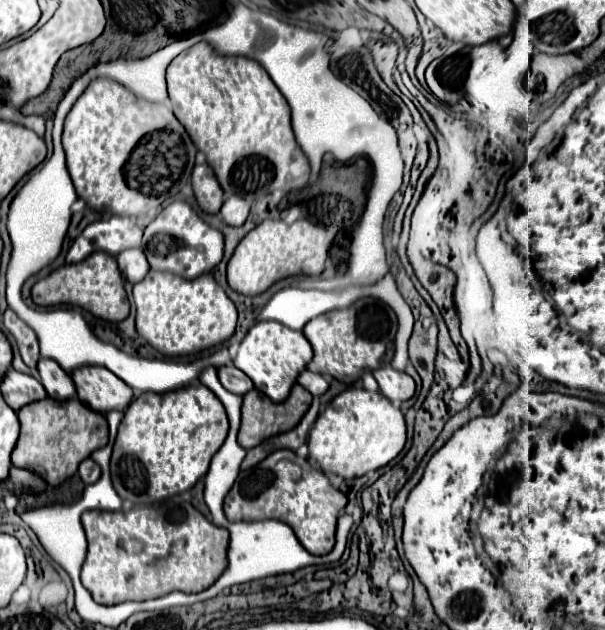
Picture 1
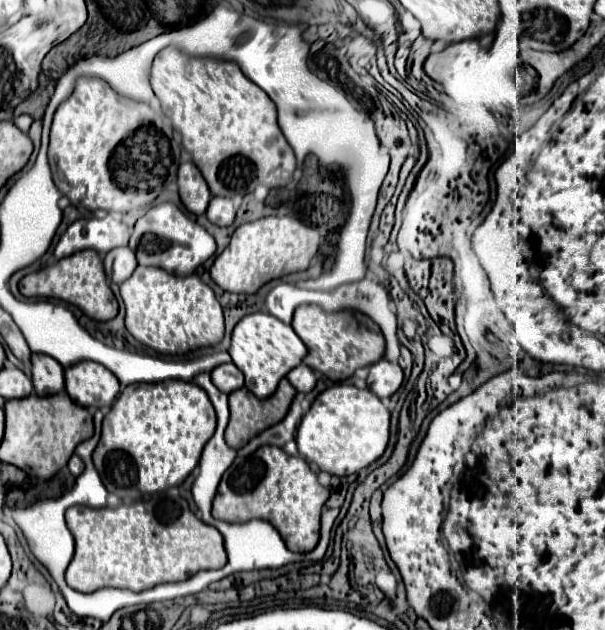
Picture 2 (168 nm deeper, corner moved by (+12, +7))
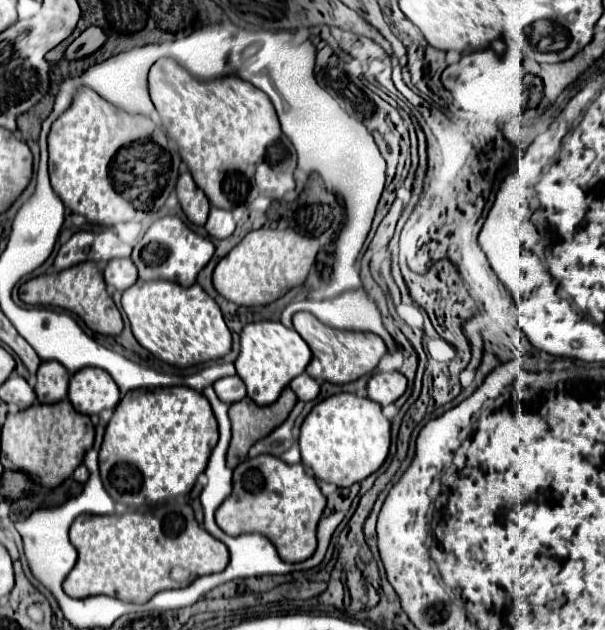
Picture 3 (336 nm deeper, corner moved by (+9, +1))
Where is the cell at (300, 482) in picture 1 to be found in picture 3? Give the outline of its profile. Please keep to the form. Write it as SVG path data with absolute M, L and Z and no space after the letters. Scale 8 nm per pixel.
M259 455L233 471L233 493L215 511L215 519L227 535L263 533L285 563L299 563L309 559L317 547L315 529L325 503L317 481L301 463L287 465L279 457Z

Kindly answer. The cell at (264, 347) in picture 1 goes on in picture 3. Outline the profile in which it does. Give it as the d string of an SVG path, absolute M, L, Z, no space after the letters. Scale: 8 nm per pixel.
M257 321L245 325L241 331L241 353L235 361L235 369L247 387L247 397L257 405L271 405L283 387L305 371L309 361L311 349L295 329L287 329L281 321Z

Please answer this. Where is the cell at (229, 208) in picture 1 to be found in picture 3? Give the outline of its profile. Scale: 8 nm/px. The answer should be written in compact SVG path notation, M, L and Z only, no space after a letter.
M211 209L209 211L209 219L205 223L205 229L207 233L213 237L213 239L225 239L229 237L233 231L235 231L235 221L233 221L233 215L231 211L225 211L225 209Z

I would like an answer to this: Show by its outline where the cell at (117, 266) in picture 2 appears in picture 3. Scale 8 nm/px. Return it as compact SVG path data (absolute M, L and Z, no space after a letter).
M111 259L103 271L109 291L125 291L137 281L137 267L131 259Z

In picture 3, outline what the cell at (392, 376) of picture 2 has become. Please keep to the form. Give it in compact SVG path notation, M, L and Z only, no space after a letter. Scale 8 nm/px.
M379 371L367 383L369 399L379 405L395 403L405 393L405 389L407 389L407 379L399 371L391 371L391 373Z

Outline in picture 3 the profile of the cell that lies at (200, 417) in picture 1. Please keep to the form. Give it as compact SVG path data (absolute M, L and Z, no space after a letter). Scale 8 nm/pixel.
M159 387L129 391L117 405L99 451L99 469L103 487L113 501L127 507L141 507L147 503L159 503L177 495L185 495L193 489L197 477L205 471L209 455L217 445L217 421L211 413L209 401L191 387Z

